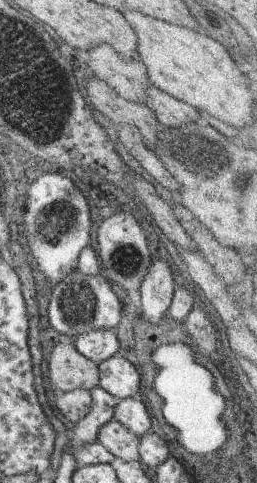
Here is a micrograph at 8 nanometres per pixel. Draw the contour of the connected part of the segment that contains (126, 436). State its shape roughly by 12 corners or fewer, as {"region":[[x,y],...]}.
{"region":[[115,419],[97,443],[125,462],[138,462],[140,438]]}

